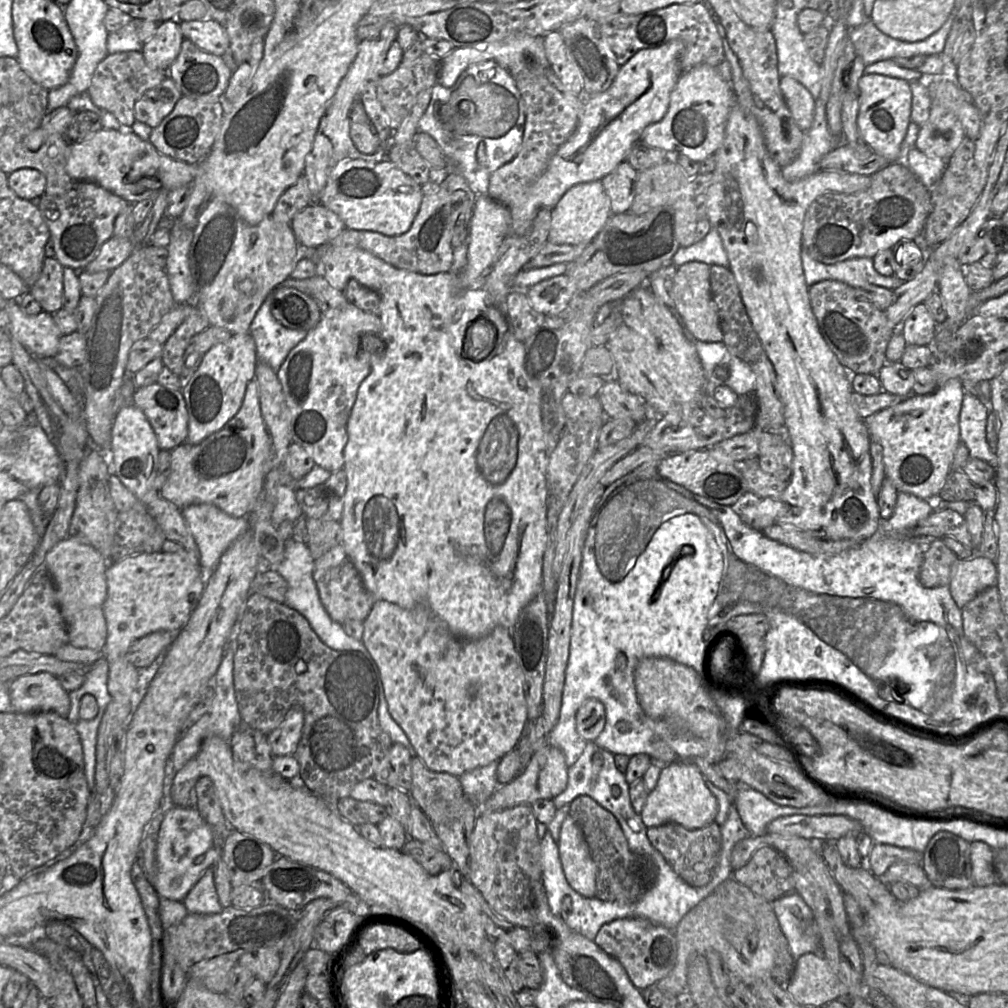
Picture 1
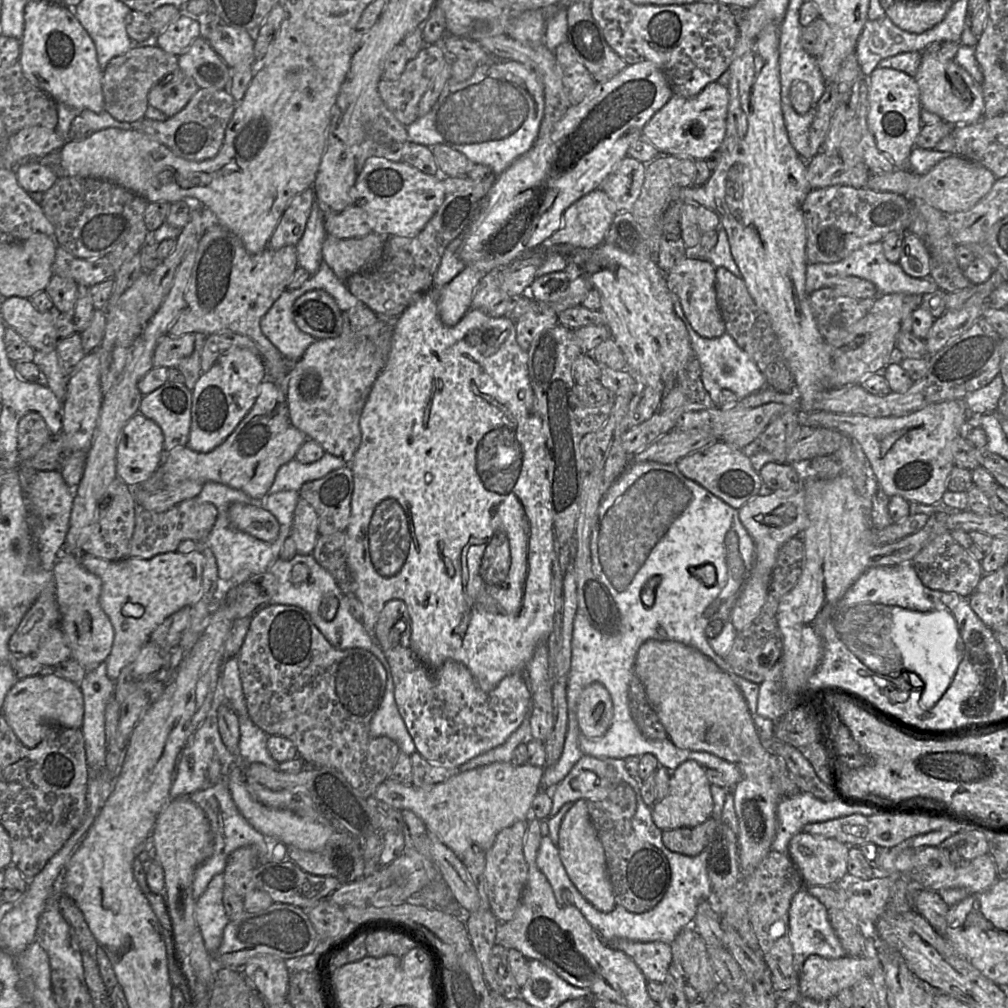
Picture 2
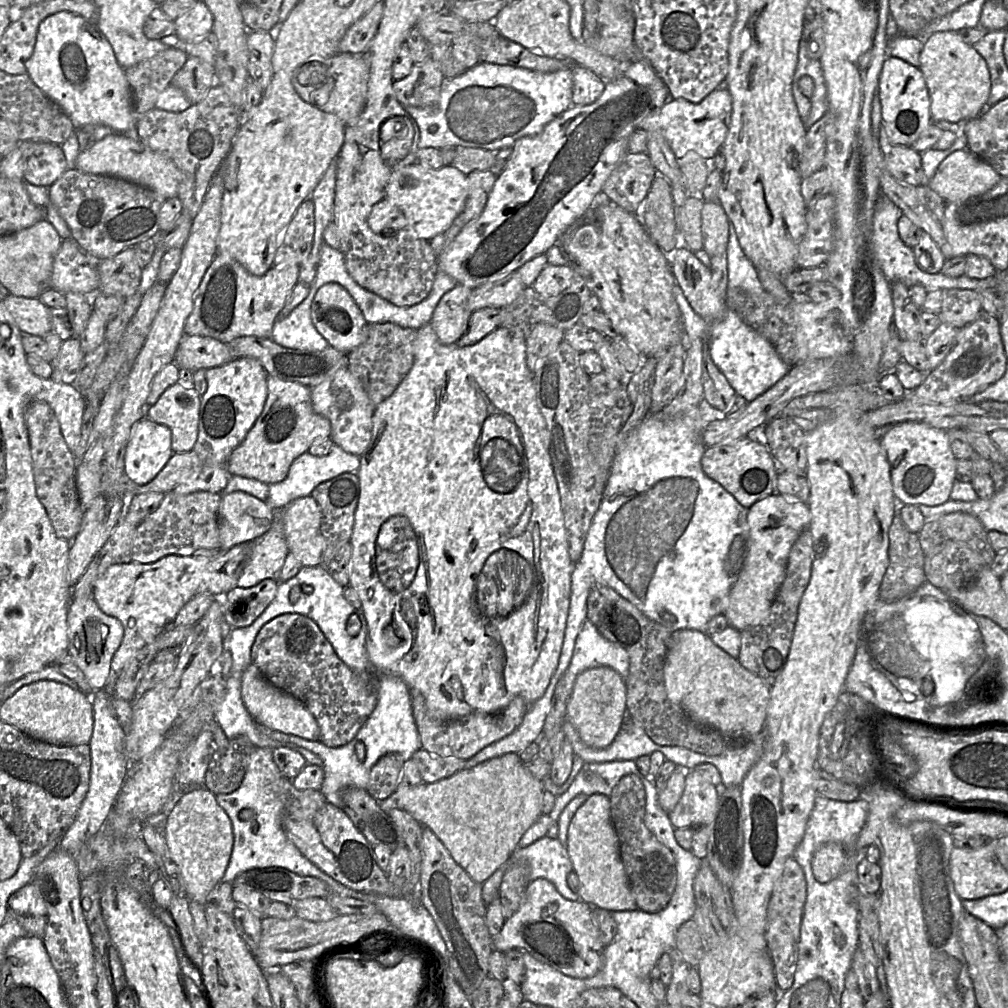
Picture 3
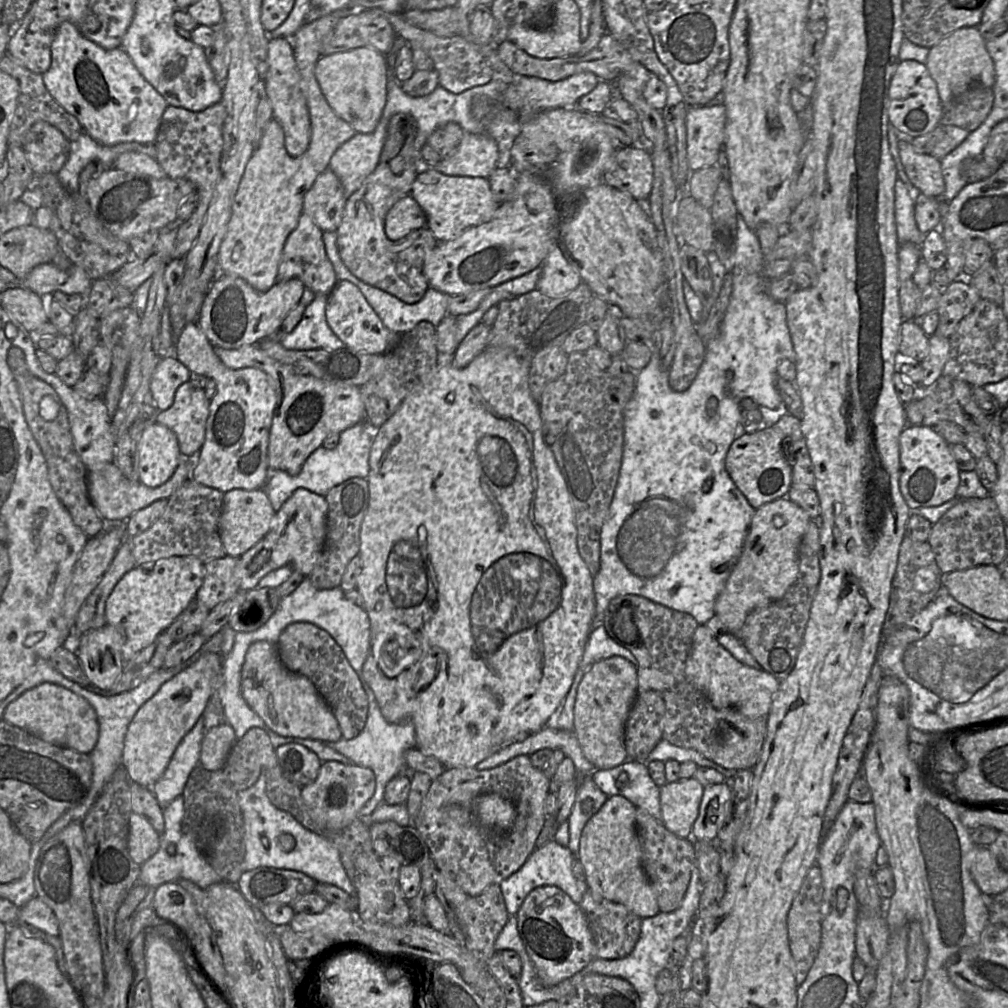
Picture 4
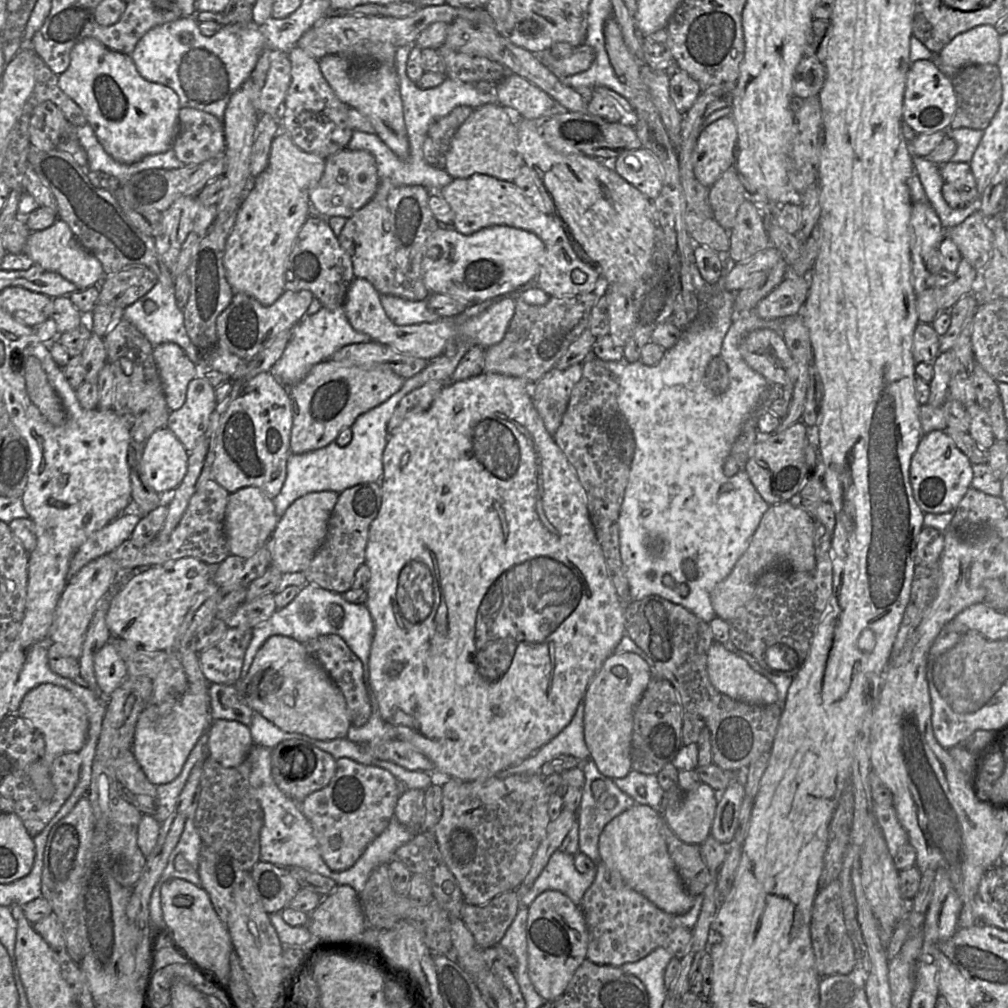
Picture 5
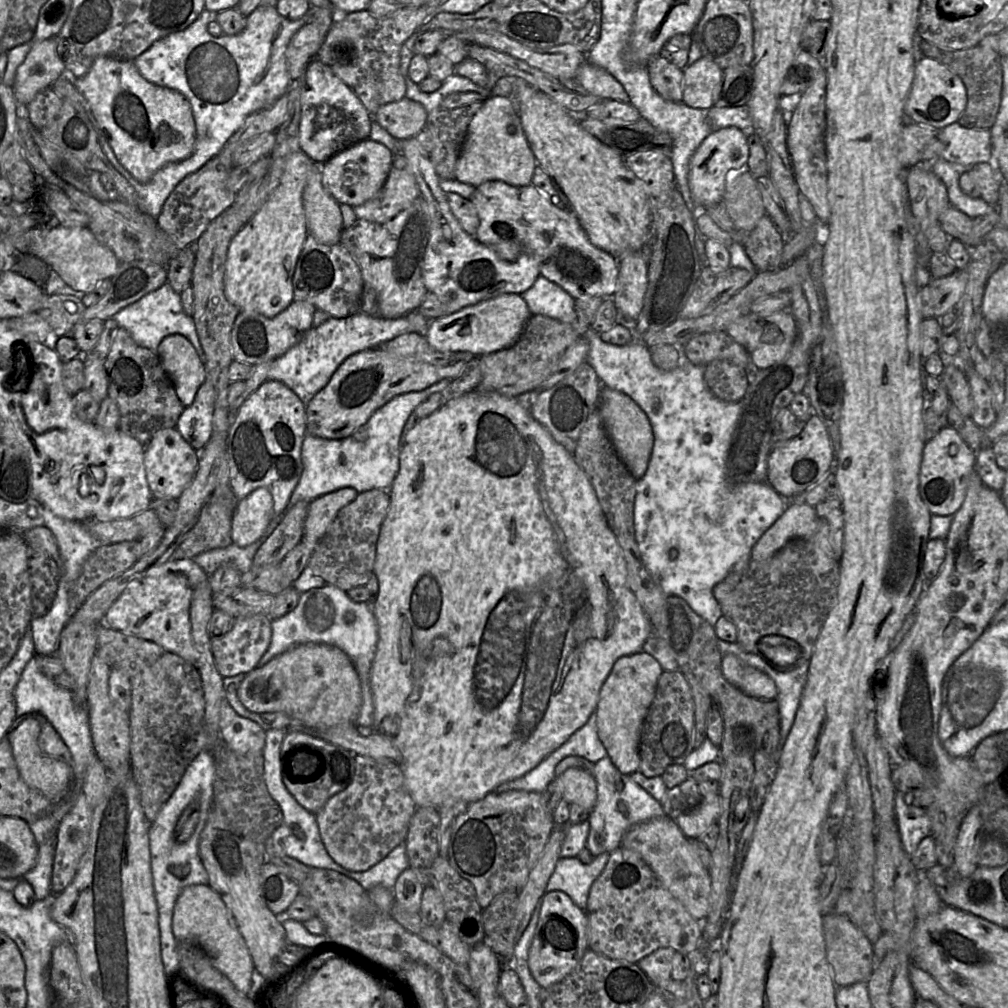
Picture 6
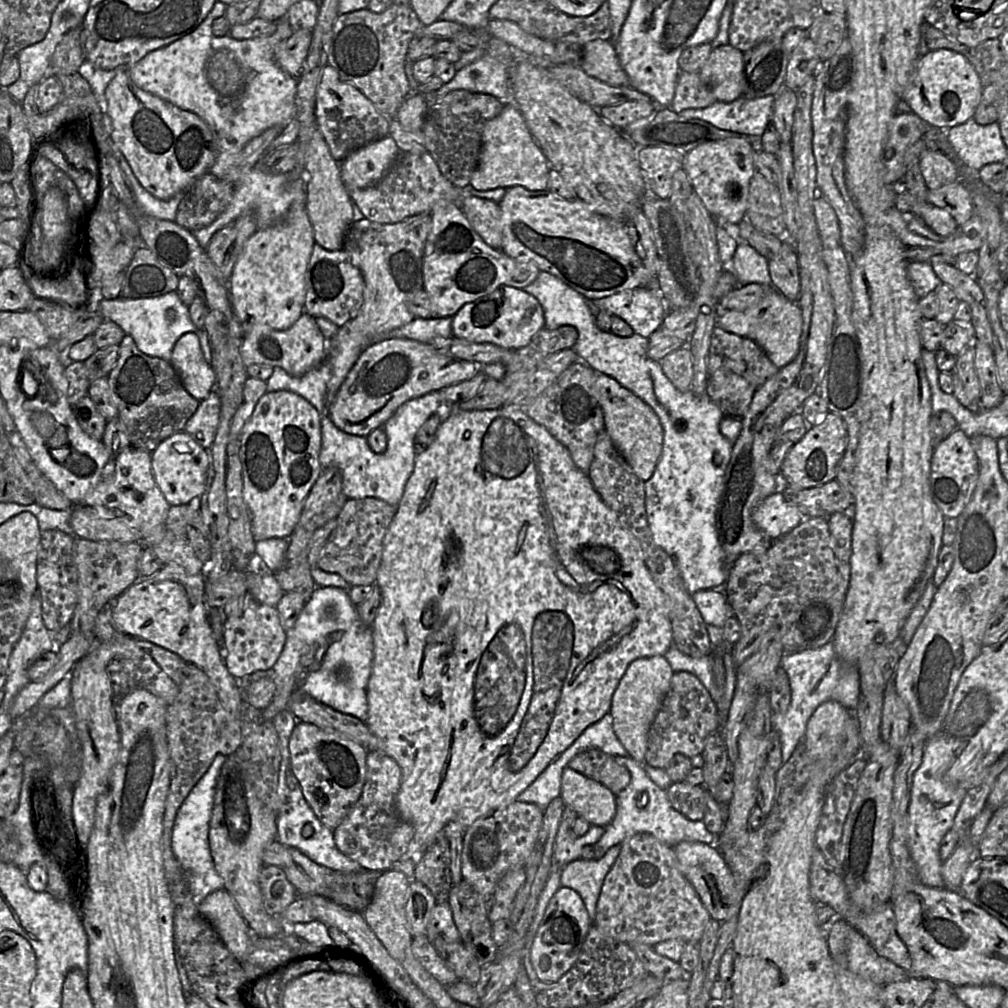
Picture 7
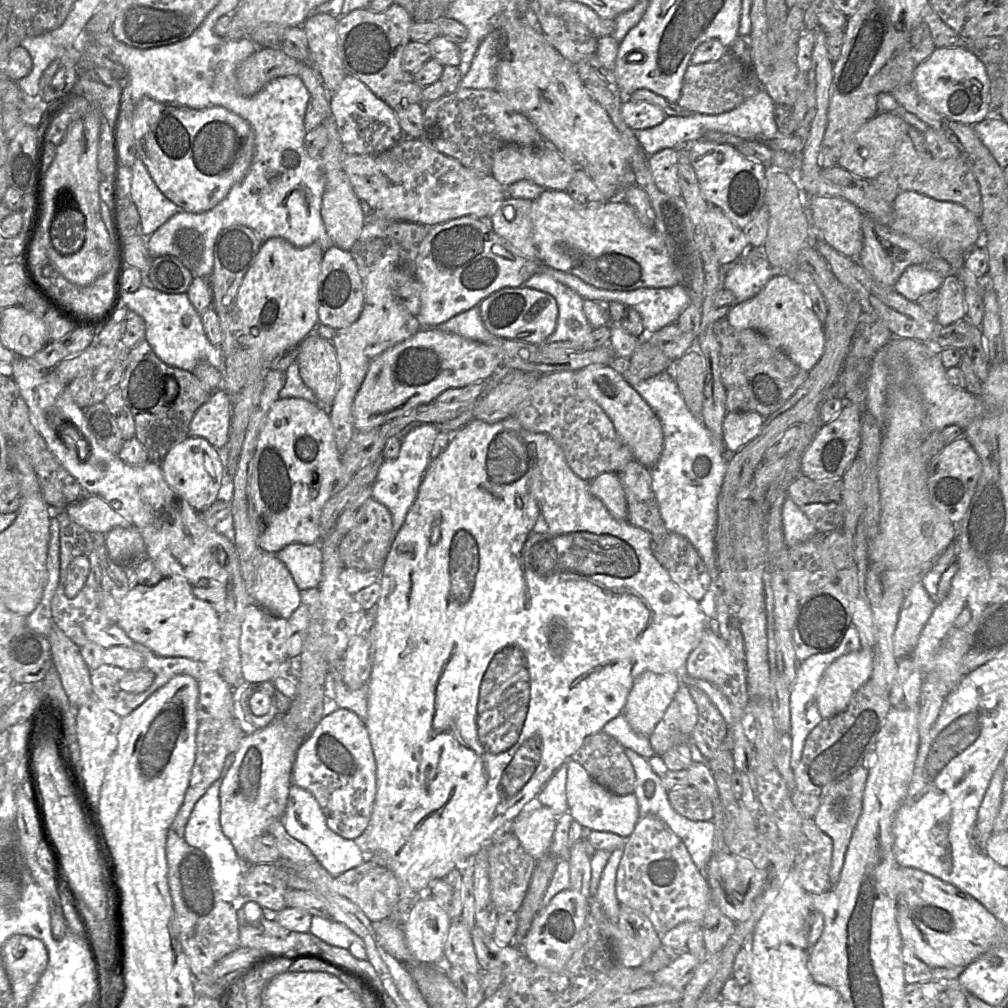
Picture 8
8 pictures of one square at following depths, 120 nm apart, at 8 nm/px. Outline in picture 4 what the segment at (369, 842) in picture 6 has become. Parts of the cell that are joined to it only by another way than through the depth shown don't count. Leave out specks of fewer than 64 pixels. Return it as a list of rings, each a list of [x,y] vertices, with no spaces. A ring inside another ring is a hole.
[[[328,761],[321,764],[316,780],[301,788],[302,798],[312,817],[322,827],[343,830],[355,819],[375,792],[374,772],[367,767]]]

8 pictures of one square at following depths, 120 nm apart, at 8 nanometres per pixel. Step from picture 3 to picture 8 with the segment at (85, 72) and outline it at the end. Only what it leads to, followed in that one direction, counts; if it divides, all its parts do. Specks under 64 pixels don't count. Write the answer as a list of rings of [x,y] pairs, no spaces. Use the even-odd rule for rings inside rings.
[[[142,98],[134,105],[132,115],[132,129],[134,143],[137,150],[137,158],[141,159],[147,168],[151,178],[159,190],[174,204],[184,211],[192,213],[202,213],[214,208],[229,193],[231,188],[243,180],[252,163],[255,151],[255,136],[250,124],[239,115],[220,106],[208,107],[205,109],[191,109],[181,105],[161,103],[151,98]]]

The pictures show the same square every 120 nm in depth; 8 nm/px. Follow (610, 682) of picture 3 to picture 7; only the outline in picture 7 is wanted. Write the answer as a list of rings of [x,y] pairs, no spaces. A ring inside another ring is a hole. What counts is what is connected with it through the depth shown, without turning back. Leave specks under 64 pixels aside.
[[[651,656],[636,659],[629,664],[613,694],[609,711],[609,714],[613,718],[613,730],[629,756],[638,762],[644,763],[649,729],[670,688],[674,673],[664,656]]]

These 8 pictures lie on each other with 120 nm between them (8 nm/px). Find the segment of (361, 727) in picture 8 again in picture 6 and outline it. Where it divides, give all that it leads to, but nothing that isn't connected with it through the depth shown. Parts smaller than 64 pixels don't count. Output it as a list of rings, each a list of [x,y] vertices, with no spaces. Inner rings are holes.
[[[290,730],[280,750],[283,783],[295,800],[315,815],[332,796],[350,785],[355,775],[355,757],[353,752],[339,745],[298,730]]]

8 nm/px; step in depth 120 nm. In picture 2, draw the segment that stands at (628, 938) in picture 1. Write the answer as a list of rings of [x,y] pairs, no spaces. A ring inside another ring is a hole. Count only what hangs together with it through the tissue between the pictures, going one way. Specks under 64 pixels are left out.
[[[615,938],[606,943],[608,947],[630,957],[642,971],[648,982],[662,984],[673,962],[672,947],[663,942],[636,942]]]

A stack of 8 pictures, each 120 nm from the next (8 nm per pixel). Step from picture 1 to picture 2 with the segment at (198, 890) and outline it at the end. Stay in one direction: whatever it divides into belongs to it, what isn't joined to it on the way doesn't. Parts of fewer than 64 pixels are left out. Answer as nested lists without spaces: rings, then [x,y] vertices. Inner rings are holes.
[[[223,874],[215,875],[195,902],[194,914],[197,926],[206,949],[214,955],[218,955],[216,951],[222,942],[224,929],[230,921],[223,905],[225,885]]]

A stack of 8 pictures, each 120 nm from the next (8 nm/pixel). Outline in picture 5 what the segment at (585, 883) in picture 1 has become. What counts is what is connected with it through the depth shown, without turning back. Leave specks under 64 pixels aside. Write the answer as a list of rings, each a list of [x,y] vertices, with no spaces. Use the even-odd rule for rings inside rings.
[[[636,803],[613,818],[599,836],[600,860],[609,868],[617,869],[626,885],[643,895],[662,911],[683,915],[694,905],[695,896],[689,894],[668,853],[662,834],[664,820],[661,811]]]

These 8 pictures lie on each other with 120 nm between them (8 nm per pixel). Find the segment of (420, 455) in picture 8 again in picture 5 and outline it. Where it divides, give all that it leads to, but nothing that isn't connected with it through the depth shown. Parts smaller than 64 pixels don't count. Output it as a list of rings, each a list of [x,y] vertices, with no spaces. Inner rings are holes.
[[[462,339],[454,341],[455,356],[441,355],[431,361],[419,374],[406,379],[403,387],[387,401],[364,413],[350,427],[352,440],[346,446],[339,446],[335,442],[327,446],[303,454],[291,454],[287,462],[287,475],[280,493],[272,499],[278,519],[284,515],[288,507],[305,494],[320,491],[334,491],[337,493],[361,483],[381,482],[383,476],[383,453],[387,445],[389,431],[388,423],[397,406],[405,395],[420,388],[432,380],[449,382],[459,359],[469,349],[469,345]]]

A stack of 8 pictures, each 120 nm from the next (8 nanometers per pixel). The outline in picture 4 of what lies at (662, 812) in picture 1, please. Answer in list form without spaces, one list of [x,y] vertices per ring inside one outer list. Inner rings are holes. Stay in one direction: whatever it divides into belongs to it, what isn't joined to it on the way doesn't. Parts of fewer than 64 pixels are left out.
[[[730,781],[704,787],[699,814],[692,827],[695,842],[714,842],[730,812]]]

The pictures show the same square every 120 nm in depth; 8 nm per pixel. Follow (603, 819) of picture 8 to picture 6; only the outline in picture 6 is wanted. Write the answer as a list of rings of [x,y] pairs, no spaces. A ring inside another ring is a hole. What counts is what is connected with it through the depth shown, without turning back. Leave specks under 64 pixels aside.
[[[569,768],[559,776],[563,785],[563,799],[569,804],[576,803],[589,812],[597,801],[597,785],[590,773]]]

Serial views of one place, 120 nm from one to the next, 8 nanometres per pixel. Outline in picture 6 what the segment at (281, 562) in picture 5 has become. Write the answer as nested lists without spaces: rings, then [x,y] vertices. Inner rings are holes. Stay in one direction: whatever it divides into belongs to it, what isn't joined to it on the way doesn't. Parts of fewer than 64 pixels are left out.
[[[345,487],[310,501],[300,543],[305,543],[309,549],[315,550],[338,511],[353,501],[357,495],[355,489]]]

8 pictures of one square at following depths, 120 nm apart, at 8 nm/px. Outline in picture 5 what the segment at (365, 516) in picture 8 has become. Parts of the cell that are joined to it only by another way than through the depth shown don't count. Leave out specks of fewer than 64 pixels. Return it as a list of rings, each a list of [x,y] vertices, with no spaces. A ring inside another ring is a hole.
[[[380,482],[361,483],[339,493],[328,521],[325,541],[304,571],[308,584],[340,594],[350,590],[357,569],[365,564],[369,528],[382,503]]]

